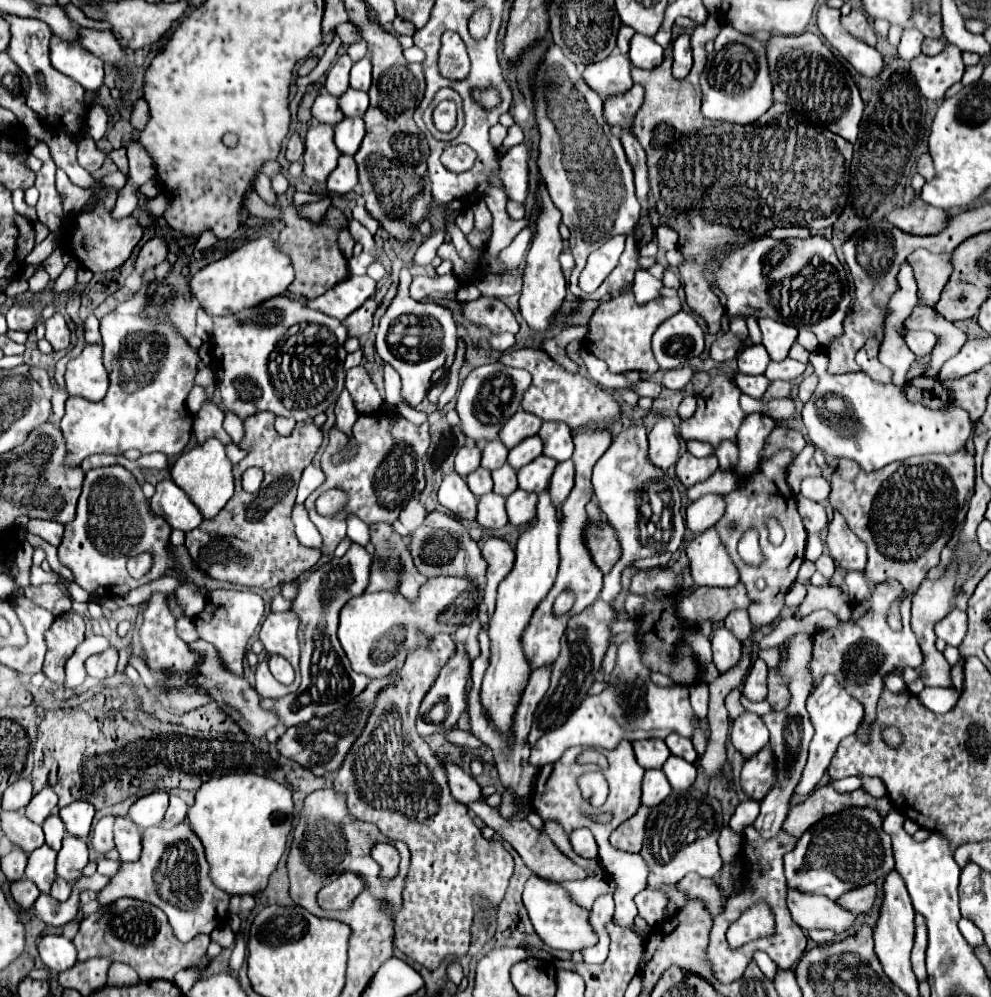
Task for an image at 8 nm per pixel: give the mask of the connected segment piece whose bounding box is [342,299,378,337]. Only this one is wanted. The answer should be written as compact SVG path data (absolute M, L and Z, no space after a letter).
M368 299L356 313L350 313L342 325L348 329L350 337L360 337L372 329L372 315L378 309L378 303L374 299Z

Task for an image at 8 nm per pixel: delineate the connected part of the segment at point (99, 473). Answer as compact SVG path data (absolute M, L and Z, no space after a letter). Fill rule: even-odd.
M122 465L90 469L84 477L76 517L66 525L58 557L74 573L76 583L88 593L104 597L122 595L134 587L158 579L172 567L174 561L170 553L166 553L170 531L170 525L162 517L154 517L148 499L130 471ZM140 553L152 553L154 565L144 577L134 579L126 571L126 561Z

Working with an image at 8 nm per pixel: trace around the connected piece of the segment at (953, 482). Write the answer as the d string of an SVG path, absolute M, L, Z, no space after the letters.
M960 449L960 453L954 455L910 457L872 473L860 469L860 465L856 465L852 459L840 459L830 483L832 507L844 515L848 527L868 547L868 565L864 573L872 581L898 581L906 589L902 597L912 597L928 571L938 565L940 551L952 537L956 525L960 525L966 517L968 501L974 493L974 457L968 455L966 449Z

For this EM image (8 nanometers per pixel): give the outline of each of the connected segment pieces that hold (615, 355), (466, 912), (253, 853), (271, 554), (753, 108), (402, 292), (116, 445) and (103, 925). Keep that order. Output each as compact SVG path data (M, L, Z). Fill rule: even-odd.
M632 291L614 295L612 299L606 299L598 305L598 309L592 313L588 321L588 341L586 347L590 353L594 353L598 359L606 361L610 373L626 373L626 371L646 371L656 373L660 367L656 365L650 339L656 331L656 327L668 319L670 315L678 313L682 309L680 297L658 297L648 301L646 305L638 305L634 301Z
M438 635L426 649L418 649L410 653L404 667L398 669L396 681L386 685L376 701L374 709L366 721L366 729L354 741L352 749L348 751L336 779L334 789L336 793L346 795L348 811L358 821L374 823L388 839L404 841L412 853L410 873L406 877L404 889L404 907L396 915L396 939L394 945L416 963L424 965L426 969L434 971L442 965L444 959L460 959L466 955L470 947L470 925L472 925L472 905L470 897L474 893L484 893L492 901L500 903L508 881L514 873L514 859L504 849L502 841L484 839L482 831L474 825L472 817L468 815L466 805L454 801L448 789L448 781L438 757L430 751L428 743L416 733L416 717L418 707L436 681L436 673L444 667L444 663L456 651L456 643L452 635Z
M236 773L206 781L196 793L188 821L206 849L214 885L230 895L256 895L262 891L286 851L288 833L292 831L292 813L292 791L268 777Z
M254 413L242 423L246 433L238 447L252 451L234 465L236 493L214 519L204 519L202 525L188 531L184 545L192 561L216 581L274 589L298 579L320 559L318 549L304 547L296 539L290 513L294 507L300 473L306 465L310 465L316 449L320 447L322 431L316 425L308 425L294 429L290 437L282 437L274 431L274 413ZM248 467L260 467L264 471L262 487L252 495L244 493L240 485L242 473Z
M724 25L714 39L714 51L708 55L706 67L700 75L700 87L702 113L712 121L746 125L762 117L774 105L764 43Z
M404 269L398 285L398 293L388 305L384 317L380 319L380 327L376 333L376 351L378 355L392 365L400 377L402 377L402 397L412 407L418 407L422 399L428 395L428 391L448 373L450 365L454 363L456 349L458 349L458 337L456 337L456 323L452 319L452 313L446 309L446 321L444 307L438 303L424 303L414 301L408 295L410 285L410 273Z
M108 313L100 321L104 365L110 373L110 389L102 401L88 401L84 397L68 397L66 415L60 421L60 431L66 441L64 469L78 467L86 457L94 453L120 455L130 449L138 449L142 455L160 451L168 457L182 453L192 433L192 415L186 411L186 397L194 387L194 375L198 361L190 345L170 323L158 323L144 315L120 315Z
M118 899L110 905L98 907L96 913L88 915L74 937L78 949L78 961L108 955L112 961L128 963L142 981L166 979L172 981L180 969L190 967L210 945L210 935L198 935L188 943L180 943L172 933L166 915L152 903L138 899Z

